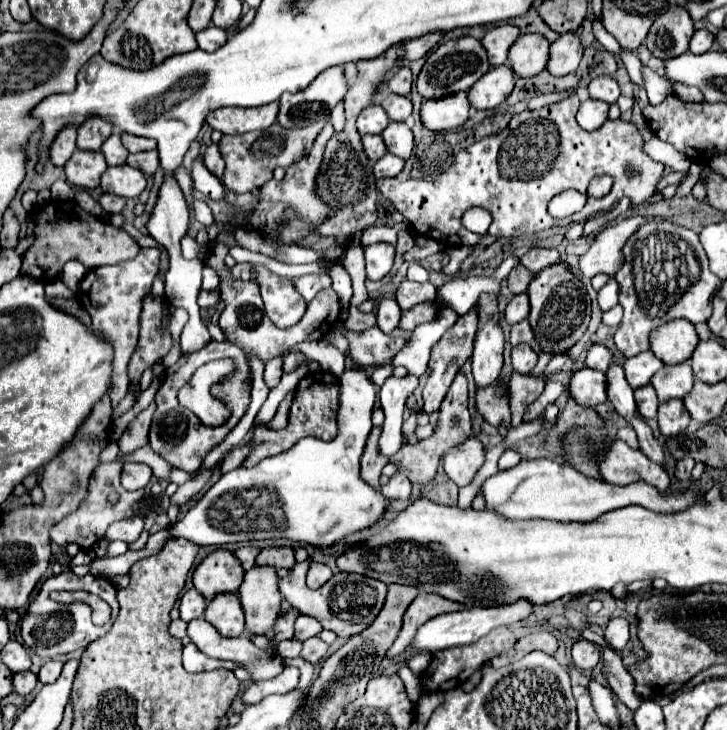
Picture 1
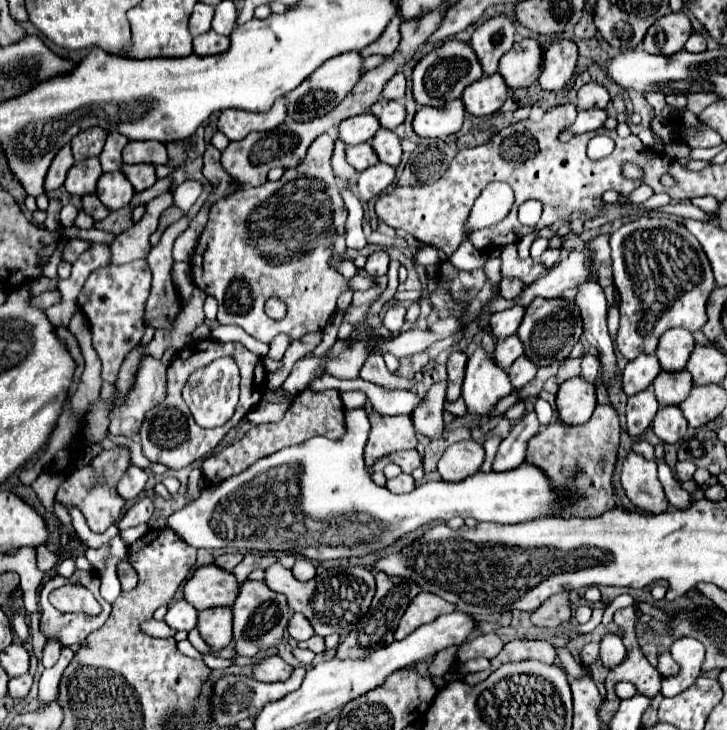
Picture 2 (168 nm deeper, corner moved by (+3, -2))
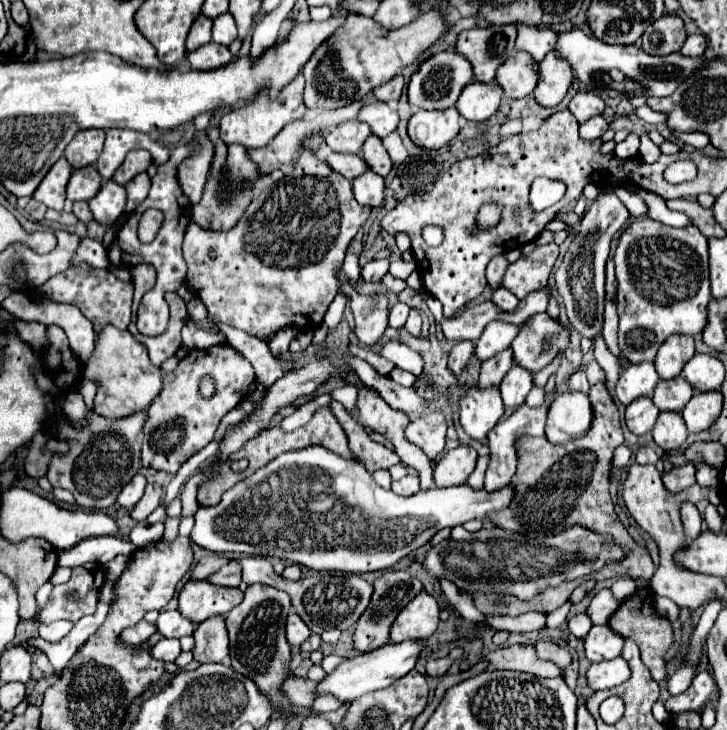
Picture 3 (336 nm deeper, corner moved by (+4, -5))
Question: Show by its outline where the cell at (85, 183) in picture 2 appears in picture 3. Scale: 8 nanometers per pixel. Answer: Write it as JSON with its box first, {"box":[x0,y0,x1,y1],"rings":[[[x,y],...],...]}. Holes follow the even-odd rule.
{"box":[67,167,101,201],"rings":[[[83,167],[73,171],[67,185],[67,199],[71,201],[89,201],[101,189],[101,177],[95,167]]]}

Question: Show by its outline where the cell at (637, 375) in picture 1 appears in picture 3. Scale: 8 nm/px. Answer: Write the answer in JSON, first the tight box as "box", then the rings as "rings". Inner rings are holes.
{"box":[617,361,659,405],"rings":[[[651,361],[629,365],[619,381],[617,381],[617,399],[623,405],[629,405],[637,397],[651,397],[655,385],[659,383],[659,375],[655,371],[655,365]]]}

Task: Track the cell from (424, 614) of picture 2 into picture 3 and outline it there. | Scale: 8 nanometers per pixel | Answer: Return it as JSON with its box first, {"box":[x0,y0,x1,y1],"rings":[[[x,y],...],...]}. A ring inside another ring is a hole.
{"box":[391,591,439,641],"rings":[[[421,591],[399,613],[391,625],[391,641],[421,641],[435,633],[439,625],[439,605],[433,595]]]}

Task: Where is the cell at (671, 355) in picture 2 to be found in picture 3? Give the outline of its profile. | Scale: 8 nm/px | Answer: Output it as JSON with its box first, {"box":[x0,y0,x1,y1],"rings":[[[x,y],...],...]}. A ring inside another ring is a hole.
{"box":[655,337,695,379],"rings":[[[669,337],[655,359],[655,367],[661,379],[671,379],[677,377],[683,369],[683,365],[695,355],[695,345],[693,337]]]}

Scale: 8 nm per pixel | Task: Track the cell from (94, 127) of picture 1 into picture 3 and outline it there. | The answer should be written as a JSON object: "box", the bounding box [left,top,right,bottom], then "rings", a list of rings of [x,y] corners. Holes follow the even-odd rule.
{"box":[65,129,105,169],"rings":[[[87,129],[79,131],[73,141],[65,149],[65,159],[73,169],[81,169],[87,165],[95,165],[105,143],[103,129]]]}

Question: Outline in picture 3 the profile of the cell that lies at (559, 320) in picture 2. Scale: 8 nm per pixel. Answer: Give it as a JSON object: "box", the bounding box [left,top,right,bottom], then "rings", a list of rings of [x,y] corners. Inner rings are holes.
{"box":[513,313,569,373],"rings":[[[545,313],[531,317],[513,339],[513,361],[537,373],[549,365],[559,351],[565,351],[569,345],[569,331],[555,319]]]}

